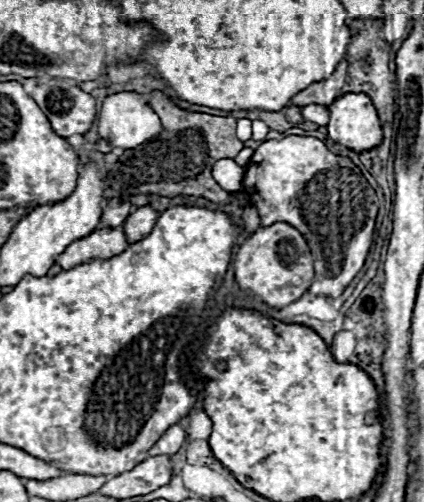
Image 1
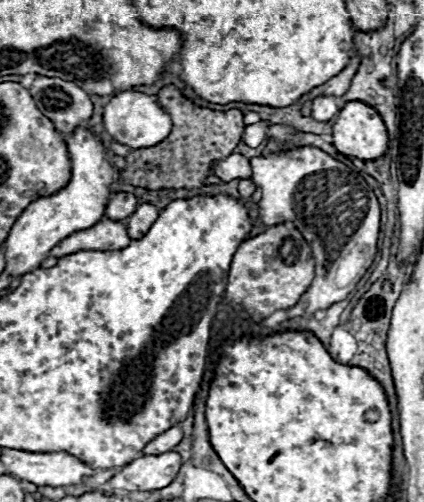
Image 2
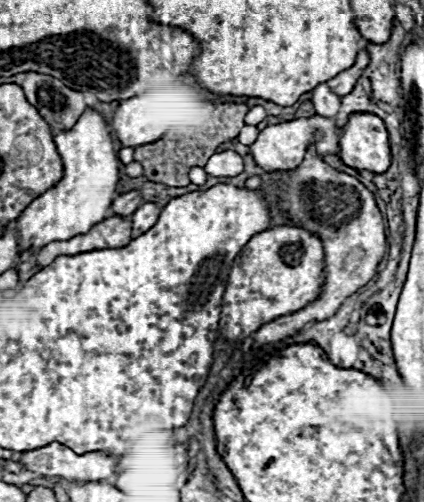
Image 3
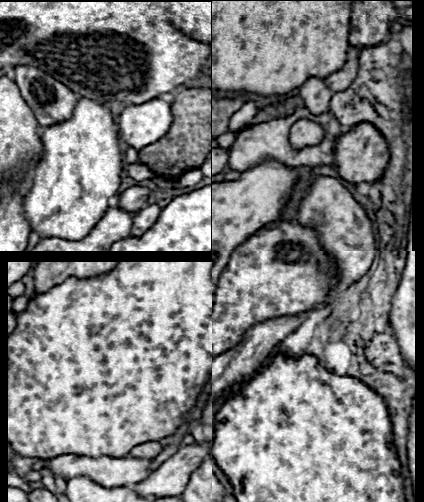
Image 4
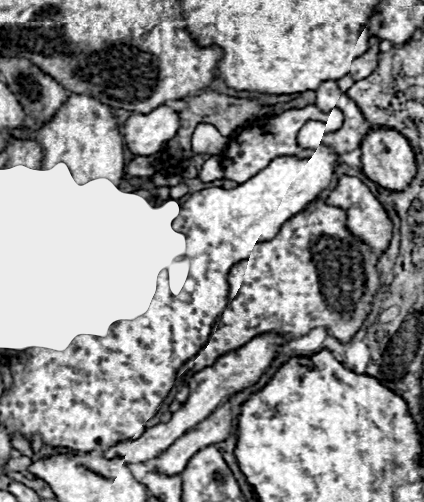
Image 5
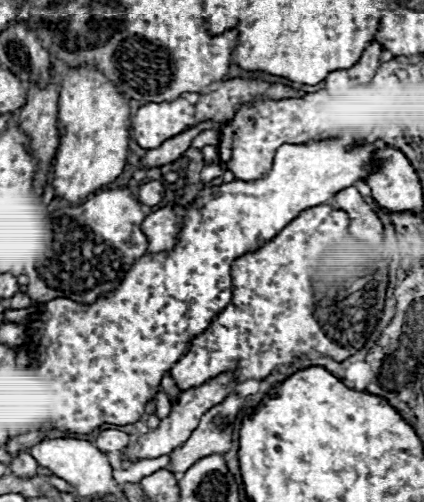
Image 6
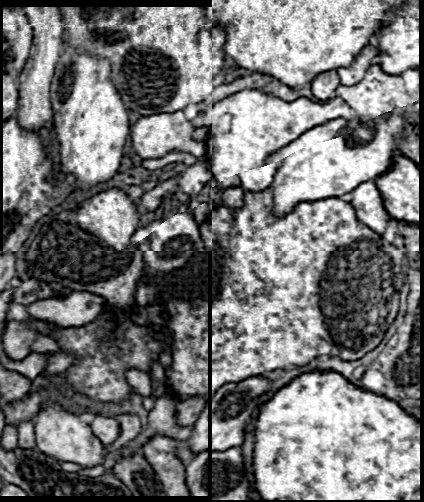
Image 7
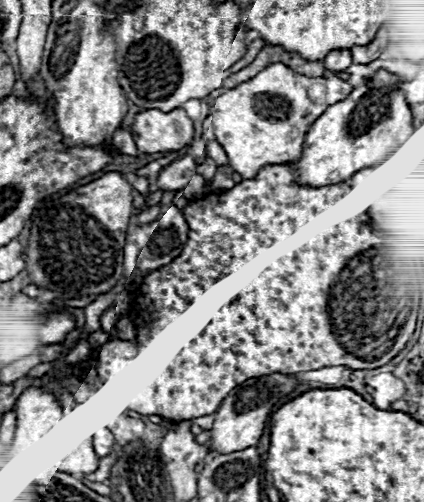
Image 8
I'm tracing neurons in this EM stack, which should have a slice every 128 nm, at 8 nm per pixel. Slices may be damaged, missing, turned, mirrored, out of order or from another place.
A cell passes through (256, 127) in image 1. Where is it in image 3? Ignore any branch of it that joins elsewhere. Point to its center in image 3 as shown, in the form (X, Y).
(250, 133)

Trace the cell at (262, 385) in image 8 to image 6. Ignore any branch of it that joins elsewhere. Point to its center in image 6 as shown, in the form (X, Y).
(215, 436)

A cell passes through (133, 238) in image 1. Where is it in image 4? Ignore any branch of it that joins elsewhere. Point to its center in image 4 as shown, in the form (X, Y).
(145, 220)

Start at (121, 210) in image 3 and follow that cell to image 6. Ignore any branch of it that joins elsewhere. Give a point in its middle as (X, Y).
(152, 193)

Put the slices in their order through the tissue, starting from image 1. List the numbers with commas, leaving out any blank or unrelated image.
1, 2, 3, 4, 5, 6, 7, 8

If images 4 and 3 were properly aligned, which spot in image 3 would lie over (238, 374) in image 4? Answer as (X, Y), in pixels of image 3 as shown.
(248, 374)

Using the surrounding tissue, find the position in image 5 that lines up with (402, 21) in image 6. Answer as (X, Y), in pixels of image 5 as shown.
(407, 13)

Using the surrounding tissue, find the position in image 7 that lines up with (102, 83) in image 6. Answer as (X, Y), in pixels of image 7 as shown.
(95, 94)

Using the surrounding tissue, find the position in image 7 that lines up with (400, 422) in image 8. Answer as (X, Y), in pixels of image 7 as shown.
(395, 417)

